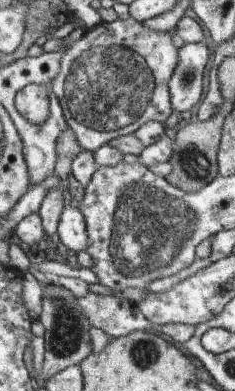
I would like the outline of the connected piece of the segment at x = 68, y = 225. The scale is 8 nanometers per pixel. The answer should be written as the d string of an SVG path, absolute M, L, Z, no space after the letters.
M68 197L62 210L57 232L62 243L77 254L80 251L87 251L89 237L87 234L84 216L78 209L78 205Z

